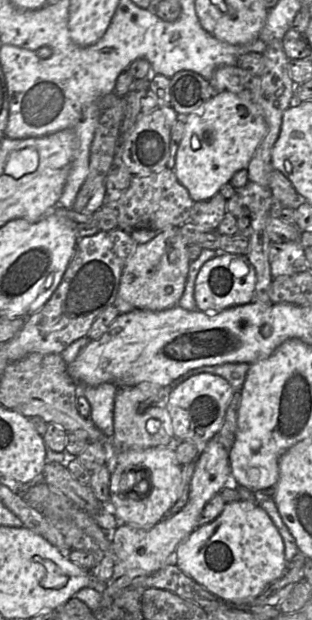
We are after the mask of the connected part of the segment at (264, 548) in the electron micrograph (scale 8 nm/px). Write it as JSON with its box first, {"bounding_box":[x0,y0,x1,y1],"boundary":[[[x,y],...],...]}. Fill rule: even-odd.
{"bounding_box":[176,499,286,604],"boundary":[[[242,499],[226,503],[222,513],[214,521],[197,527],[177,547],[176,555],[176,565],[184,573],[226,604],[248,604],[286,571],[285,546],[278,529],[258,504]]]}

